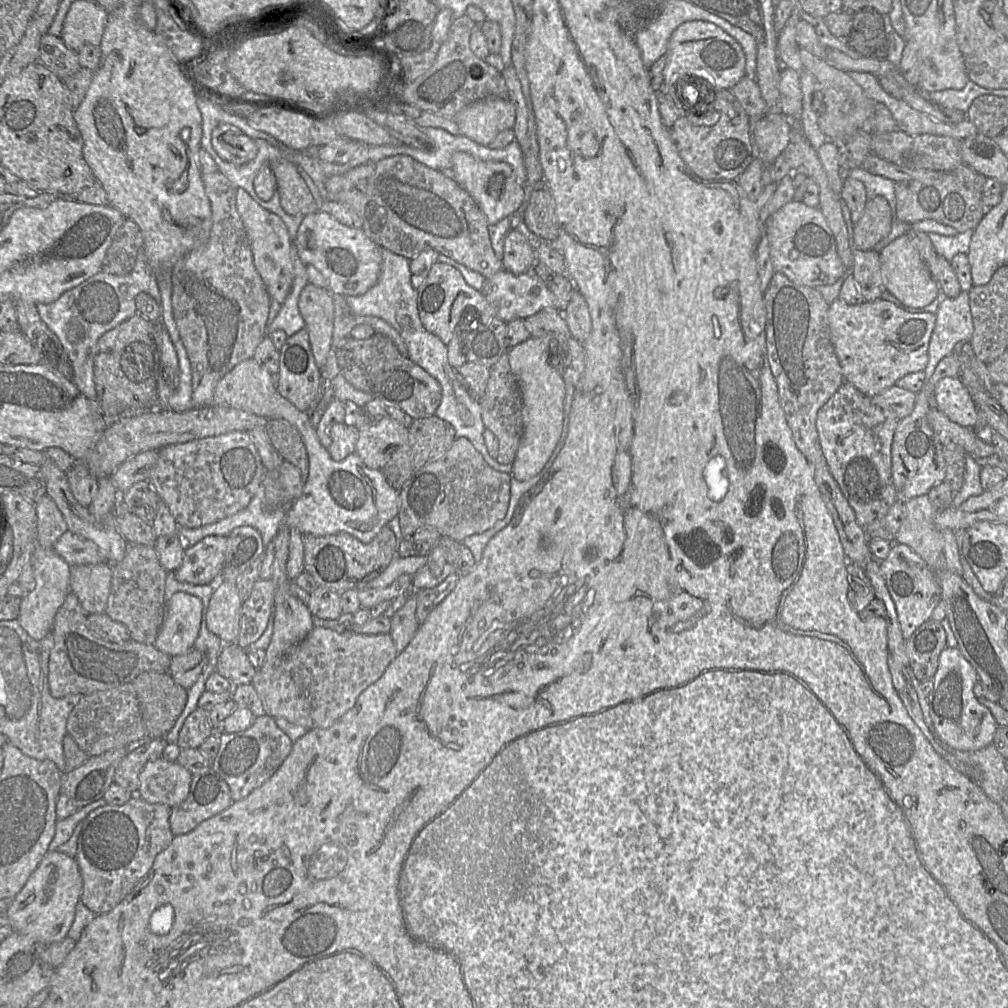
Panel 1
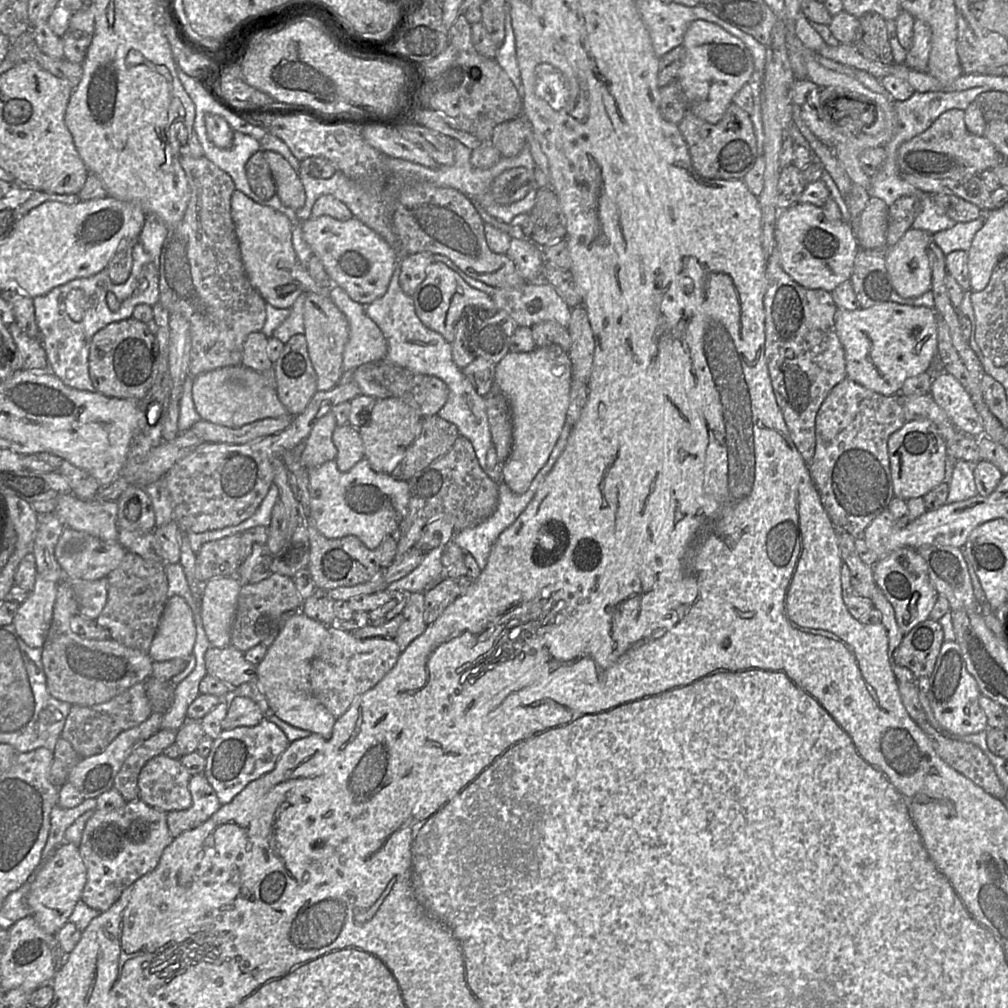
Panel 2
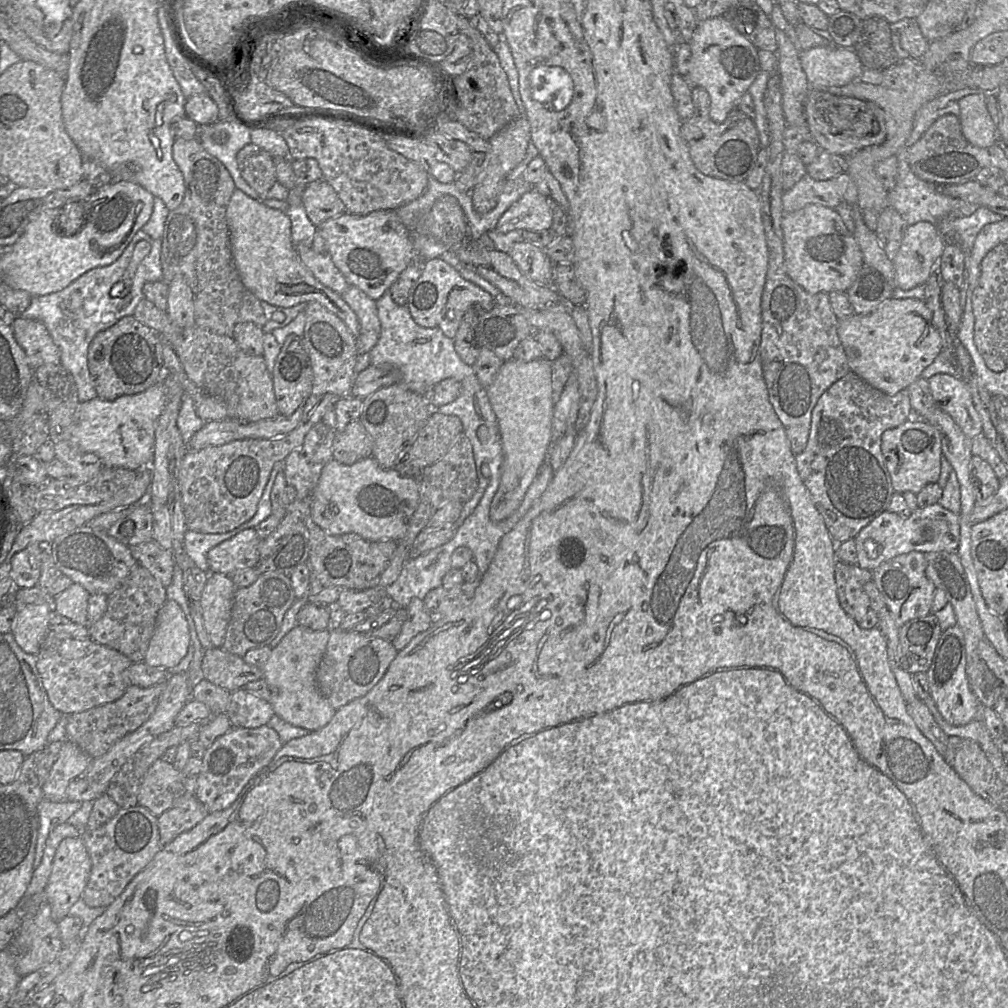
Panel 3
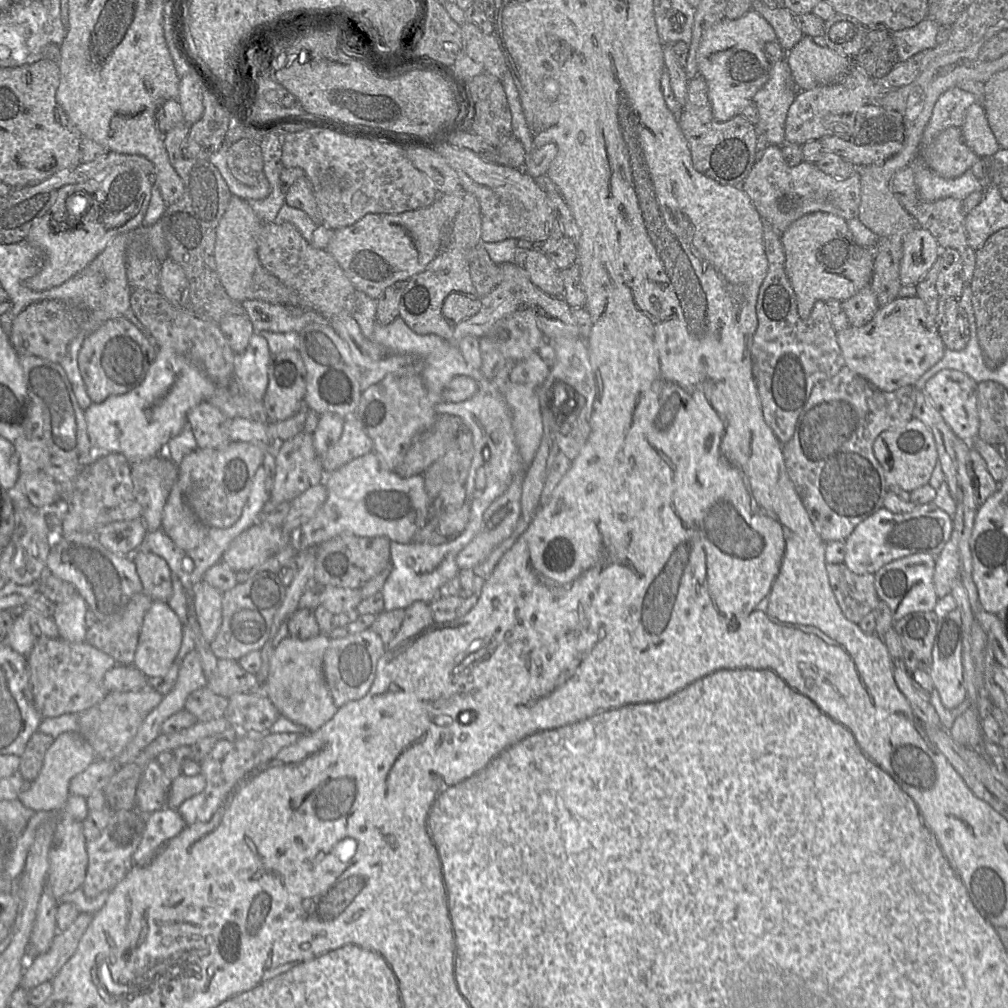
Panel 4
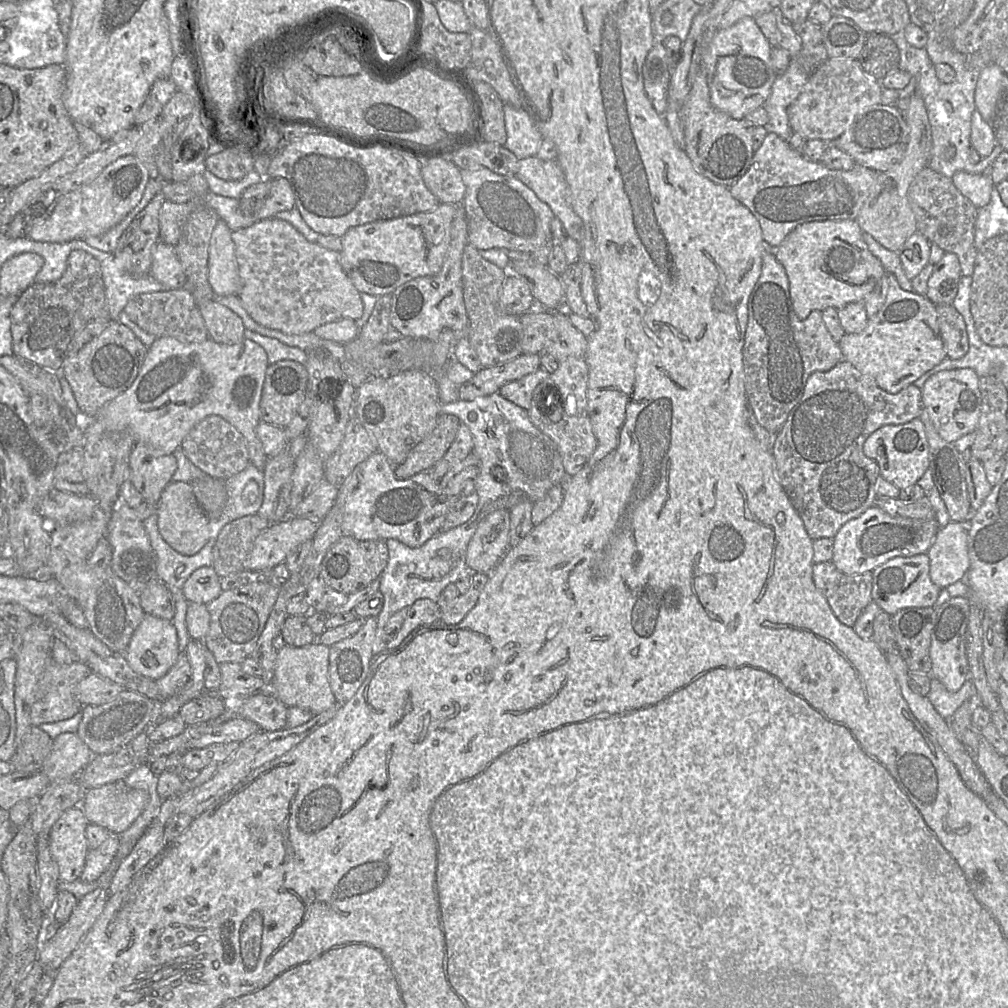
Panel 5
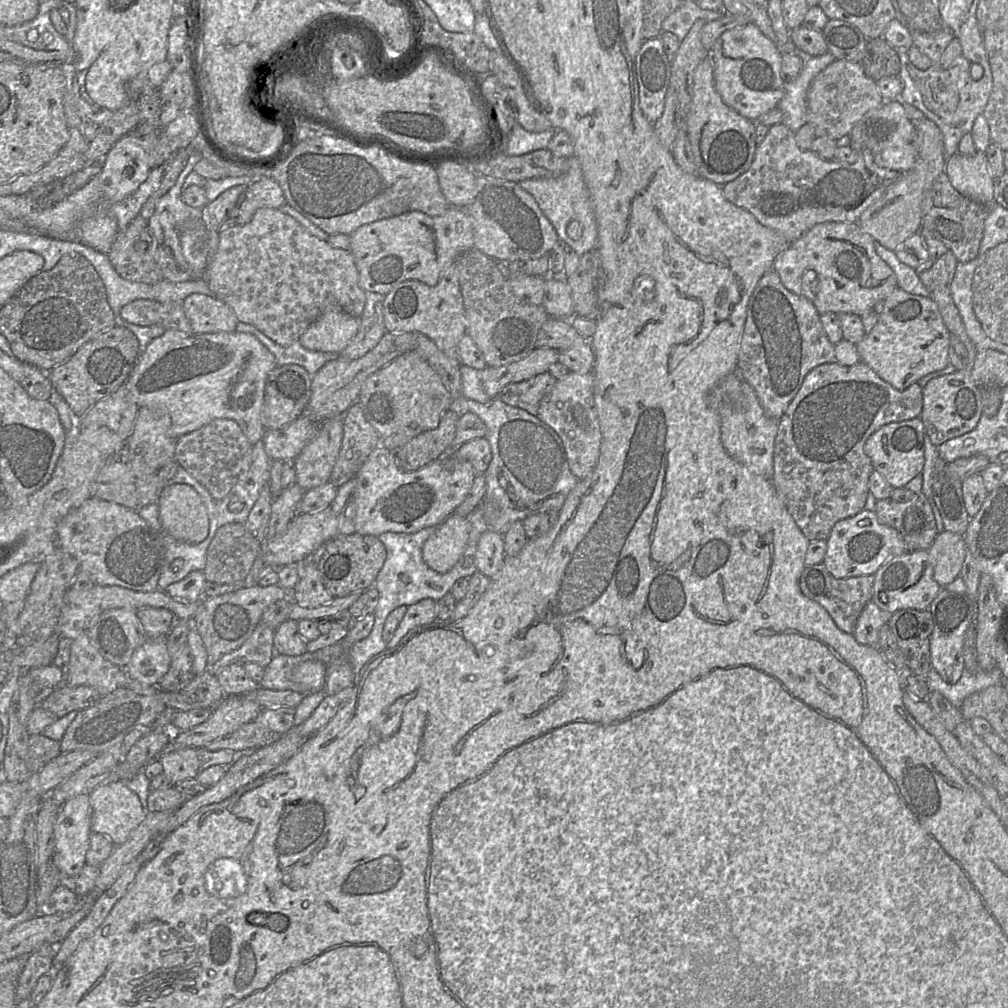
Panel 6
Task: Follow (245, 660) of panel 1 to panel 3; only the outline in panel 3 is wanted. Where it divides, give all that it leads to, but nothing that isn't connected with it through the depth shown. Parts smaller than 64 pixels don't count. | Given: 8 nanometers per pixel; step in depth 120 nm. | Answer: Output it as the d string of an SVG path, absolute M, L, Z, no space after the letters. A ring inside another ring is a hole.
M210 647L202 660L203 679L229 692L242 689L249 682L262 678L262 669L248 665L241 656L220 647Z

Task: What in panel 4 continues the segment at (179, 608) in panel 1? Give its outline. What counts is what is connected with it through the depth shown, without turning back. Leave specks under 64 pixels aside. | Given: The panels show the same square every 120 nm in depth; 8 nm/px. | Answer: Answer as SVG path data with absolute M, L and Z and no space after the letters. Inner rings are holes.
M155 601L144 616L133 665L147 678L164 676L174 663L181 642L182 623L179 617L167 603Z

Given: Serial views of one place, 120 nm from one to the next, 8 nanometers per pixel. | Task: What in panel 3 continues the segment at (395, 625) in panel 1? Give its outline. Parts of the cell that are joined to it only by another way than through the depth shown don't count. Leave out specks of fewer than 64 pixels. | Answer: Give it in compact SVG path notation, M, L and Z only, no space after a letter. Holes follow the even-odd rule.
M416 597L412 598L406 610L407 617L401 630L391 642L397 651L403 649L414 636L427 630L432 624L423 600Z

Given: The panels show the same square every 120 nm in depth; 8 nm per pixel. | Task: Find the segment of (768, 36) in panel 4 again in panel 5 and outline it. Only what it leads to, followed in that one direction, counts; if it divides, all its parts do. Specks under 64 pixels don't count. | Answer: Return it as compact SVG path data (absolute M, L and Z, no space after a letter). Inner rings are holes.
M743 17L726 29L717 29L712 35L708 46L703 49L701 59L702 67L707 74L712 106L734 119L744 119L753 110L763 107L776 78L770 62L771 48L772 45L752 17Z

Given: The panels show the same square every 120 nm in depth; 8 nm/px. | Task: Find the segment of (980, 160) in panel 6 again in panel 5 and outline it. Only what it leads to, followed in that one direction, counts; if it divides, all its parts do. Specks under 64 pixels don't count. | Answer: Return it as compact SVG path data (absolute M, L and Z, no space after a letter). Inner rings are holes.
M957 171L951 179L955 187L976 208L984 207L989 203L995 185L988 174L971 174L965 171Z

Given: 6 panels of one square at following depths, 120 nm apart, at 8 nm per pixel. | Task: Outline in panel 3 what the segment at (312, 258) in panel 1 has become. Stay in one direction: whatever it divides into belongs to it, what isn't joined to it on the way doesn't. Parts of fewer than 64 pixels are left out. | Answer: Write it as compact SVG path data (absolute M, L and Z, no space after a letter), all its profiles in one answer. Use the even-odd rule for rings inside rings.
M378 210L365 216L341 214L317 227L326 242L326 252L348 283L378 300L399 275L417 258L411 233L395 210Z

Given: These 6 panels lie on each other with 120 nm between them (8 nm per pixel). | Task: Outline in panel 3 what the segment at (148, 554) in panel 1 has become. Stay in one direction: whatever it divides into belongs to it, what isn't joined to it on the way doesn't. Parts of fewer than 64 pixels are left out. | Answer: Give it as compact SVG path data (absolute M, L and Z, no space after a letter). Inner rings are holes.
M136 564L123 582L108 596L107 609L103 616L96 622L88 625L89 638L98 644L120 652L133 663L142 662L155 631L157 614L166 601L166 587L146 568Z

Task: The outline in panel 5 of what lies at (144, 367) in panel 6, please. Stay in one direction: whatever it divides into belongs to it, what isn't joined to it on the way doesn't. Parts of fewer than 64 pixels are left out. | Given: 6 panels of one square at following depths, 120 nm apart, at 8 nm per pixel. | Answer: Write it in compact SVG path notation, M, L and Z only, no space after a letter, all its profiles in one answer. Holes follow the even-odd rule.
M159 337L148 348L133 384L108 402L96 419L108 432L128 432L135 442L144 443L165 454L172 454L195 425L208 416L217 415L233 424L244 436L249 462L264 472L268 457L257 437L256 428L261 421L260 400L268 366L265 349L247 338L237 344L226 345L211 338L202 342L185 343L173 337Z

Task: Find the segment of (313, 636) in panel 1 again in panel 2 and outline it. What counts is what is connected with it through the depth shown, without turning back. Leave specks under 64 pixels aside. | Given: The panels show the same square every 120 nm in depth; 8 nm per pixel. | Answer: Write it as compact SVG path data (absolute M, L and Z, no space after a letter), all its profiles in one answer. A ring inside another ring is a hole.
M329 625L327 635L310 667L313 696L337 719L355 697L374 687L396 664L401 651L391 638L357 638L339 625Z

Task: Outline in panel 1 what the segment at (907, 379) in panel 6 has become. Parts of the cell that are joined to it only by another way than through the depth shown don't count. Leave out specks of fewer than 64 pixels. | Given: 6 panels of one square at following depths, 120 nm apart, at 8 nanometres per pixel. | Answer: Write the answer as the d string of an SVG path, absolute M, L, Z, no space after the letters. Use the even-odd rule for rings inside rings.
M880 298L857 305L835 299L829 304L828 324L844 383L871 397L895 386L908 374L924 371L935 322L936 314L910 313Z

